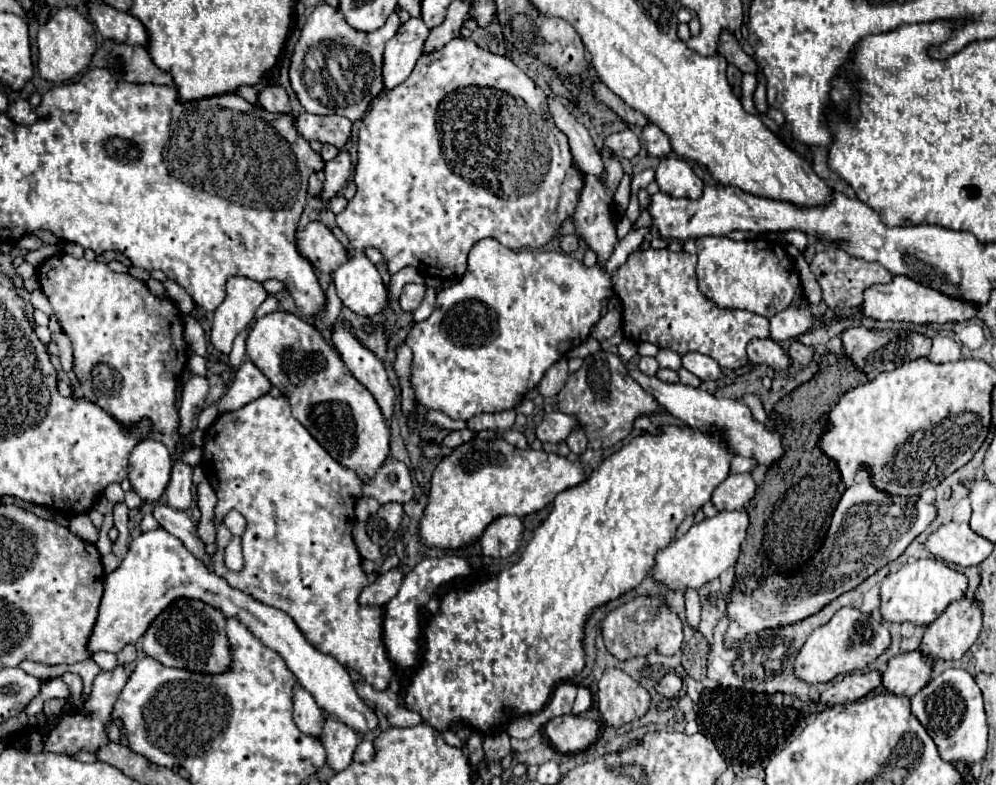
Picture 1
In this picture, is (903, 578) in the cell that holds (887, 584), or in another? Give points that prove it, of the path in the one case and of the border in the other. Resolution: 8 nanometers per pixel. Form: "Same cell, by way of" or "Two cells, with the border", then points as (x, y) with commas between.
Same cell, by way of (893, 580)

